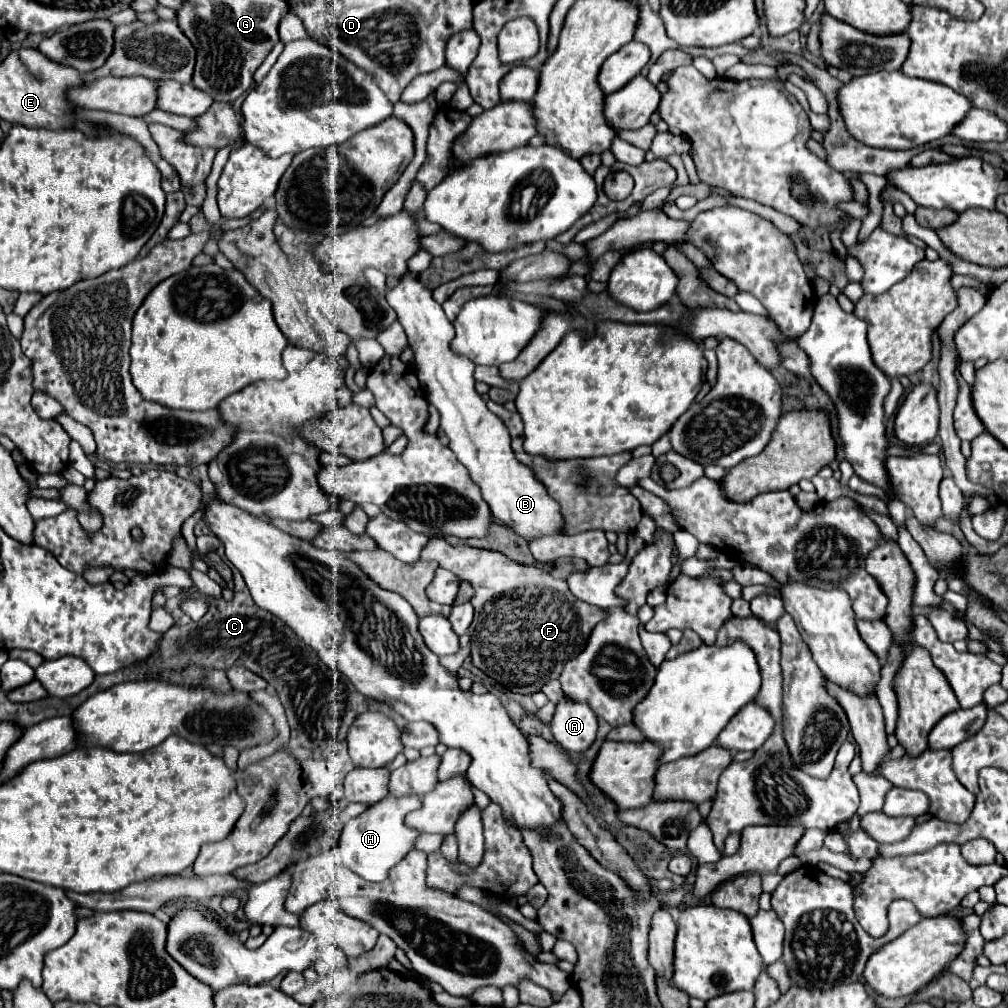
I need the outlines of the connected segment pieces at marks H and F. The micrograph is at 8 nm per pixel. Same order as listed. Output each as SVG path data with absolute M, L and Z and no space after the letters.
M387 795L385 799L369 805L361 815L349 819L341 831L339 841L343 865L367 881L387 879L389 869L393 869L415 847L415 841L421 835L417 829L405 823L405 815L419 807L421 799L417 795L403 795L403 797Z
M429 539L429 547L425 547L421 559L437 561L439 567L445 567L453 571L459 579L469 581L475 589L475 619L469 627L471 635L471 657L473 665L479 667L489 677L497 679L505 689L513 693L531 695L541 691L541 687L557 679L565 667L565 663L573 657L577 657L593 631L593 627L607 617L607 611L601 607L593 607L581 599L577 599L563 579L551 577L547 571L519 565L513 559L501 555L499 551L489 549L475 549L469 545L449 545L445 539Z

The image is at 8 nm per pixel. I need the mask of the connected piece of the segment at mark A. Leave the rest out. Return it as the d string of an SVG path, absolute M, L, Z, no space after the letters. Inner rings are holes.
M563 697L555 709L551 733L567 751L585 751L595 741L597 715L589 703Z

